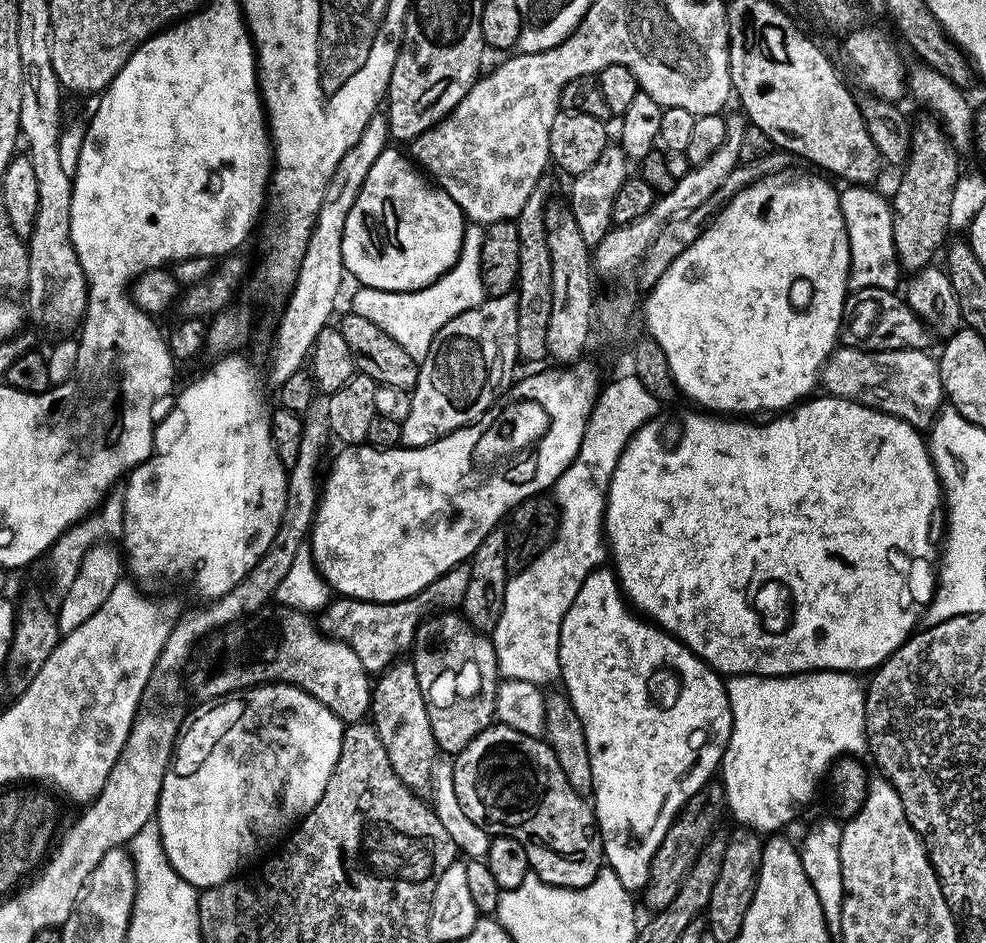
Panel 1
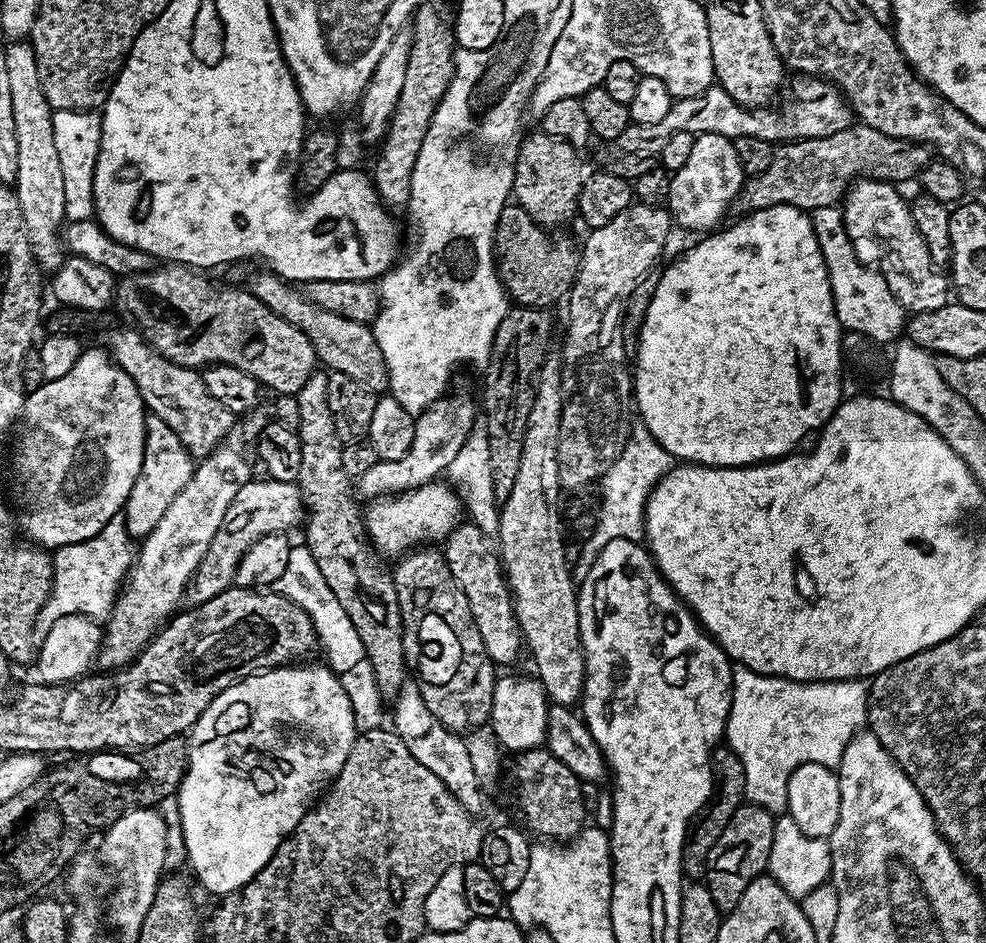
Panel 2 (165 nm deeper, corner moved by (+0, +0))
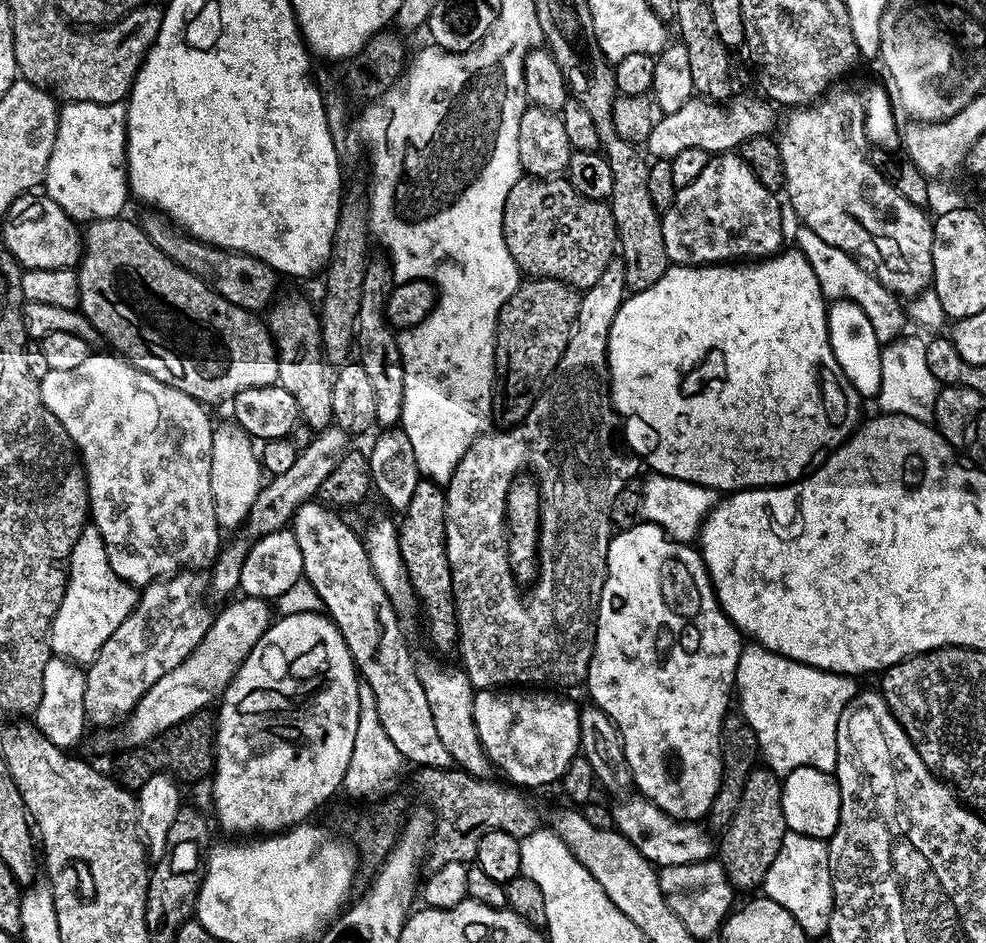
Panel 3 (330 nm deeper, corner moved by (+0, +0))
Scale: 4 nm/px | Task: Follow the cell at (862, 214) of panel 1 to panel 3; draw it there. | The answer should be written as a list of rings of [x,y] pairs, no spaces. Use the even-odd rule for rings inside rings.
[[[803,226],[797,227],[797,229],[795,247],[804,255],[806,262],[810,262],[814,275],[818,278],[818,286],[829,301],[848,300],[852,304],[857,304],[862,313],[866,314],[870,320],[874,334],[877,335],[877,340],[882,346],[890,343],[905,331],[906,308],[905,305],[904,308],[900,305],[903,303],[895,292],[882,286],[882,282],[872,275],[865,265],[845,254],[838,246],[818,238],[818,234],[814,234],[814,230]]]

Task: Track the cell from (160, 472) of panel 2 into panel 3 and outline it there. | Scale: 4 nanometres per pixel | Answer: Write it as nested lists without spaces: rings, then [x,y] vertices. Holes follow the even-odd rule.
[[[90,354],[82,366],[74,366],[74,370],[48,370],[39,377],[42,402],[62,422],[66,434],[76,445],[82,457],[82,467],[88,478],[88,506],[90,509],[91,523],[102,534],[102,542],[106,546],[106,558],[110,558],[110,570],[118,574],[127,584],[145,586],[165,578],[172,578],[185,570],[207,569],[215,561],[221,547],[222,529],[215,518],[214,498],[211,496],[211,438],[214,420],[208,417],[209,409],[199,404],[194,398],[182,394],[182,390],[171,388],[169,384],[158,382],[158,378],[150,378],[142,370],[138,370],[127,359],[119,355],[96,356]]]

